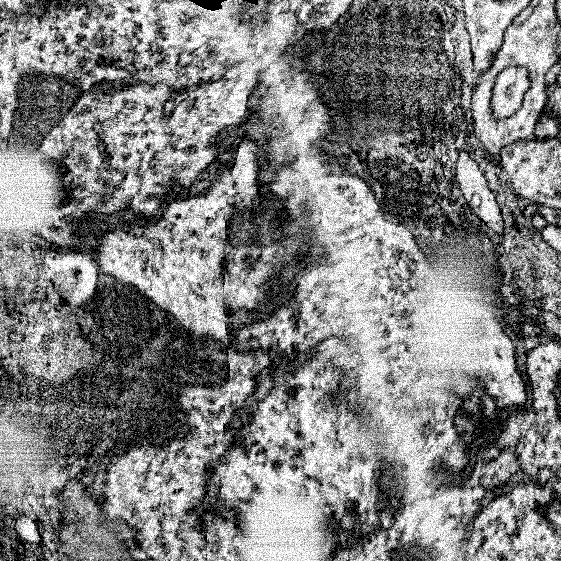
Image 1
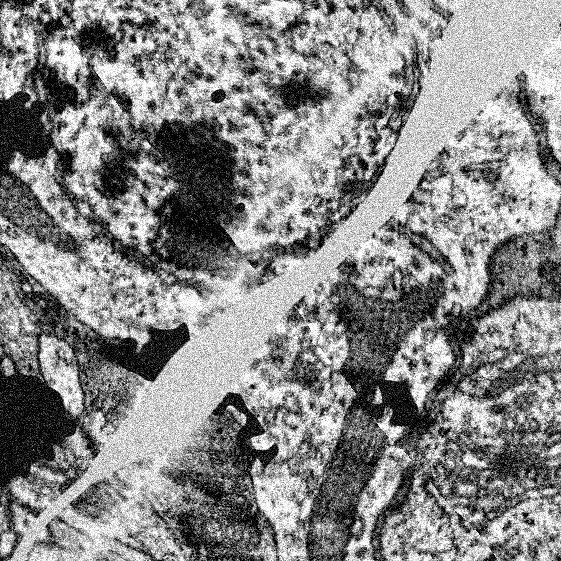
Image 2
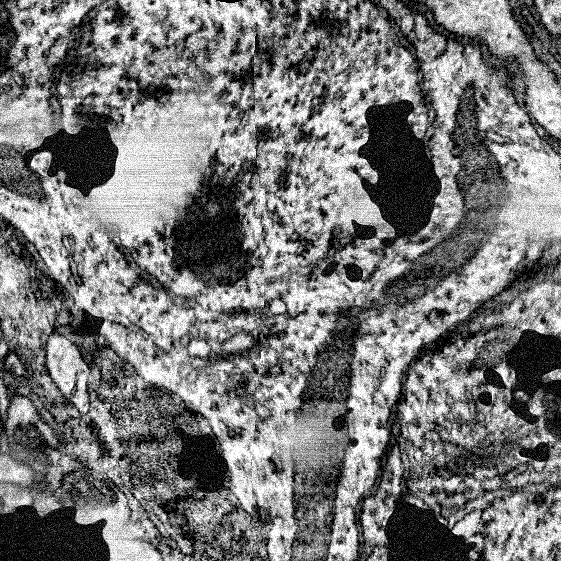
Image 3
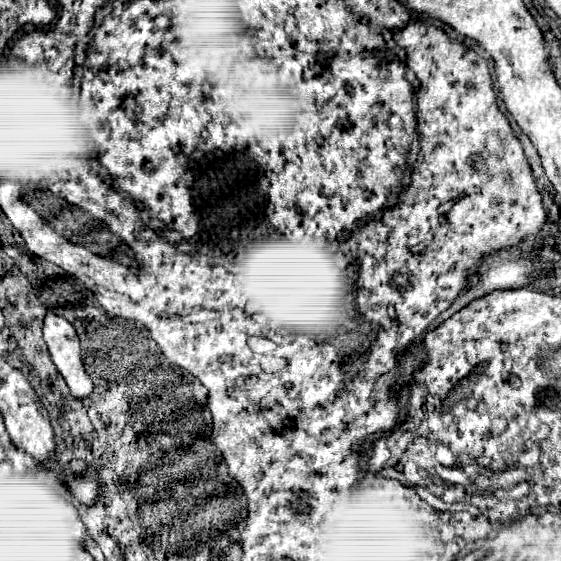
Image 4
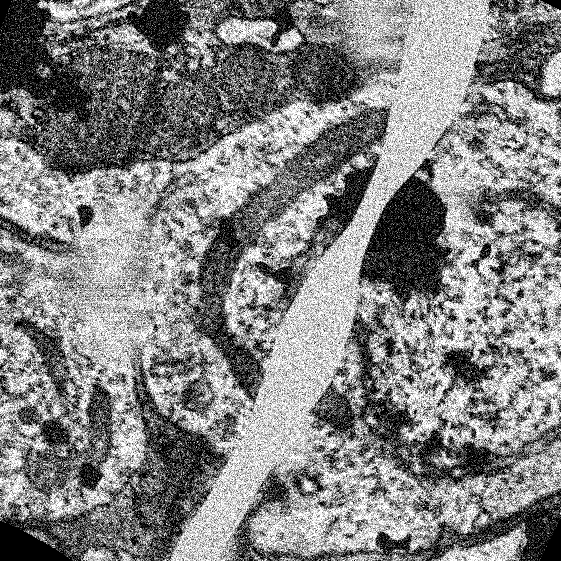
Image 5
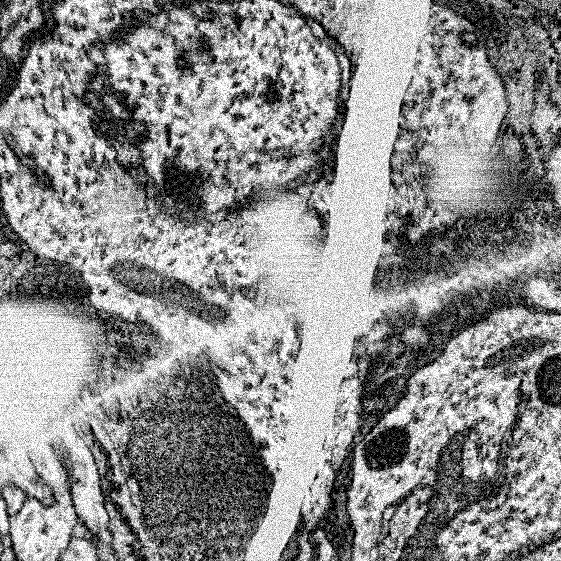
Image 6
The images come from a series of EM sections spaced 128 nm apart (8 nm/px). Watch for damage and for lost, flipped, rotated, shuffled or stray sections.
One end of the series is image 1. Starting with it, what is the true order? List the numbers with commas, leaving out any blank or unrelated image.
1, 6, 5, 4, 2, 3

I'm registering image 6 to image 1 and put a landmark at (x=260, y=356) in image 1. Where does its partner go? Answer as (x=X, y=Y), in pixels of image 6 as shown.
(x=276, y=188)

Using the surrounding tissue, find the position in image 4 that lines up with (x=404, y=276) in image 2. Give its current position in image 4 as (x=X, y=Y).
(x=398, y=293)

